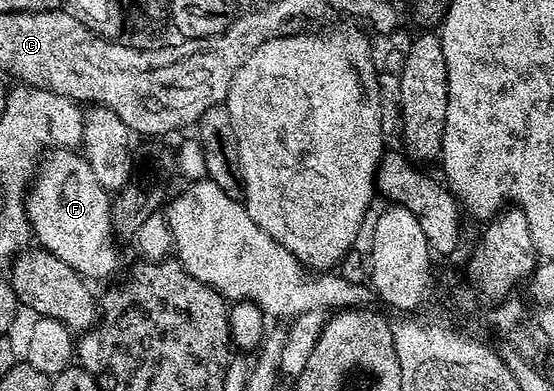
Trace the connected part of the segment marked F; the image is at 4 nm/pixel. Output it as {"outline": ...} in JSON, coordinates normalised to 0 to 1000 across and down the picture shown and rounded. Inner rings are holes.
{"outline":[[[97,379],[88,399],[56,463],[43,514],[63,621],[161,719],[188,716],[206,703],[217,675],[204,611],[199,491],[177,465],[143,386]]]}

